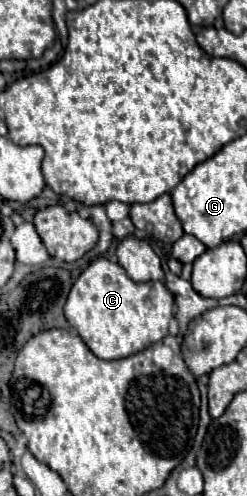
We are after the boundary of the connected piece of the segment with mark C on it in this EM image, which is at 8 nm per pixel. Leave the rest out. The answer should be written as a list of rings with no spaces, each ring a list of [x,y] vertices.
[[[98,257],[72,285],[64,315],[96,357],[122,359],[168,335],[168,325],[174,317],[174,295],[162,281],[136,283],[118,263]]]

